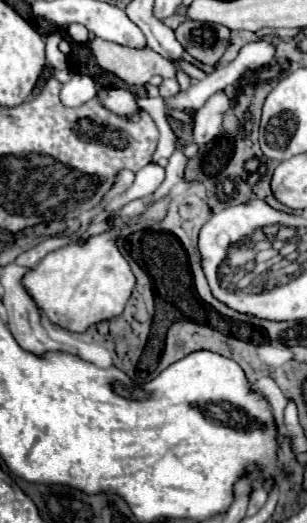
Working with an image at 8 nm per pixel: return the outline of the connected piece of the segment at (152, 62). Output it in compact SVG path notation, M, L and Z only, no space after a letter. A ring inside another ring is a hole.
M89 38L87 42L81 44L83 48L87 48L99 62L99 66L107 72L113 72L117 74L121 80L129 82L129 84L145 84L149 82L149 78L153 74L159 74L161 78L175 78L175 70L177 66L181 64L181 68L191 76L191 78L205 78L207 74L203 74L199 68L191 66L189 62L181 60L181 62L169 62L165 58L161 58L157 52L153 52L151 48L143 48L143 50L137 50L137 48L129 48L129 46L121 46L121 44L113 44L113 42L107 42L107 40L101 40L101 38Z

